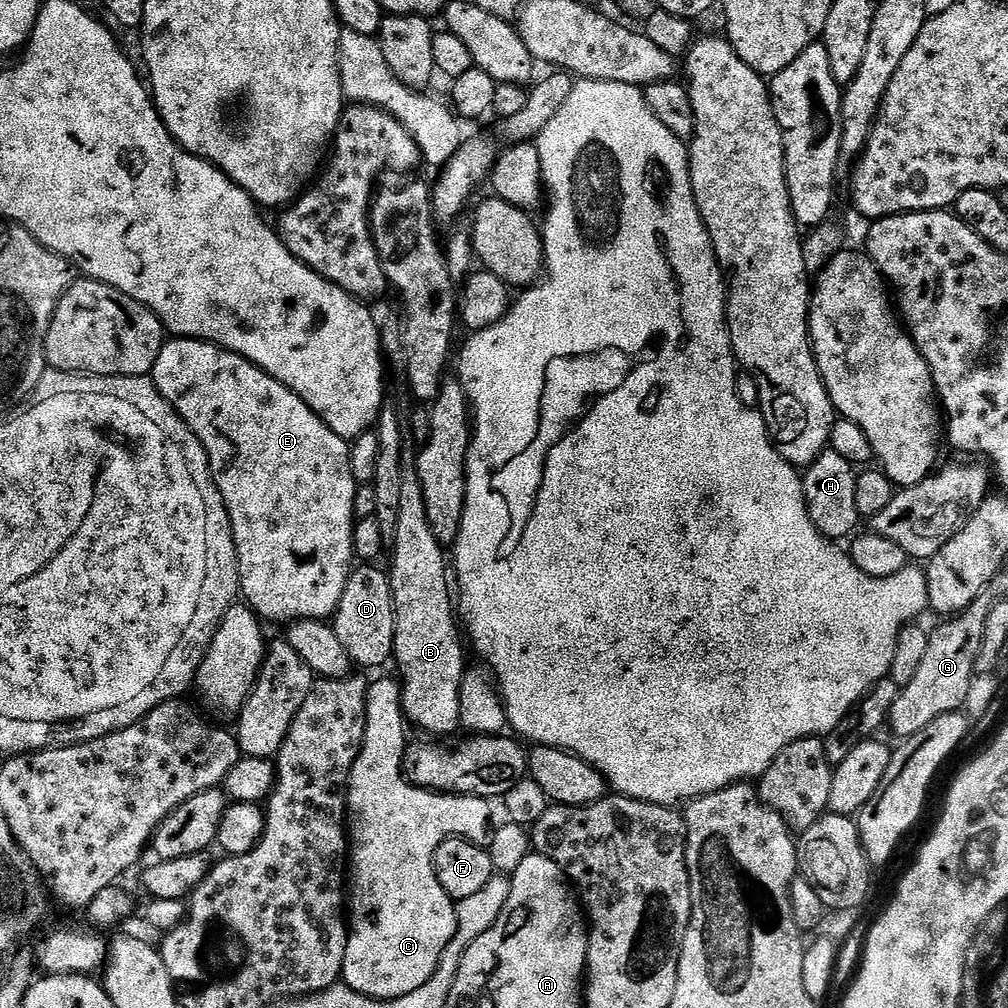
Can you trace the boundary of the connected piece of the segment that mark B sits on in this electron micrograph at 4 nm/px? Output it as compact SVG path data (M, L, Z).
M412 450L405 451L402 458L402 494L400 496L398 505L398 526L394 530L394 538L390 542L390 552L392 548L392 568L390 567L390 579L392 581L392 601L394 602L394 610L396 611L396 633L394 634L394 646L392 651L394 653L394 664L400 667L400 676L398 675L399 683L402 685L402 703L404 706L404 715L409 721L412 720L424 732L429 732L429 737L444 738L440 736L448 736L452 731L457 731L460 728L460 711L458 710L458 694L462 686L462 678L466 671L466 663L464 664L464 648L460 645L460 636L462 640L462 632L458 627L458 616L454 611L454 600L448 597L448 580L450 584L450 564L446 559L445 545L441 544L439 538L434 534L432 523L428 517L426 510L426 500L424 498L424 491L422 490L422 482L420 475L416 469L417 453Z

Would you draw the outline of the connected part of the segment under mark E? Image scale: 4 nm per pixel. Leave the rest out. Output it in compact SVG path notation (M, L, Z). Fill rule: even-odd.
M169 339L158 354L158 362L154 362L150 379L156 383L156 388L162 394L162 398L166 398L166 402L172 405L177 416L186 421L189 430L199 438L206 450L212 480L216 484L216 489L222 494L222 502L230 518L232 537L237 552L237 572L240 575L239 595L243 603L247 604L261 621L273 620L281 626L298 619L324 622L335 617L336 607L342 598L342 590L346 590L348 577L354 571L352 529L358 516L356 513L358 485L350 470L349 441L334 434L334 430L330 430L330 426L326 426L326 422L322 422L322 418L318 418L318 414L314 414L314 410L310 410L310 406L306 406L306 402L298 398L298 394L294 394L282 382L278 382L270 374L263 372L257 364L252 364L246 358L228 352L217 344L209 344L207 340Z

